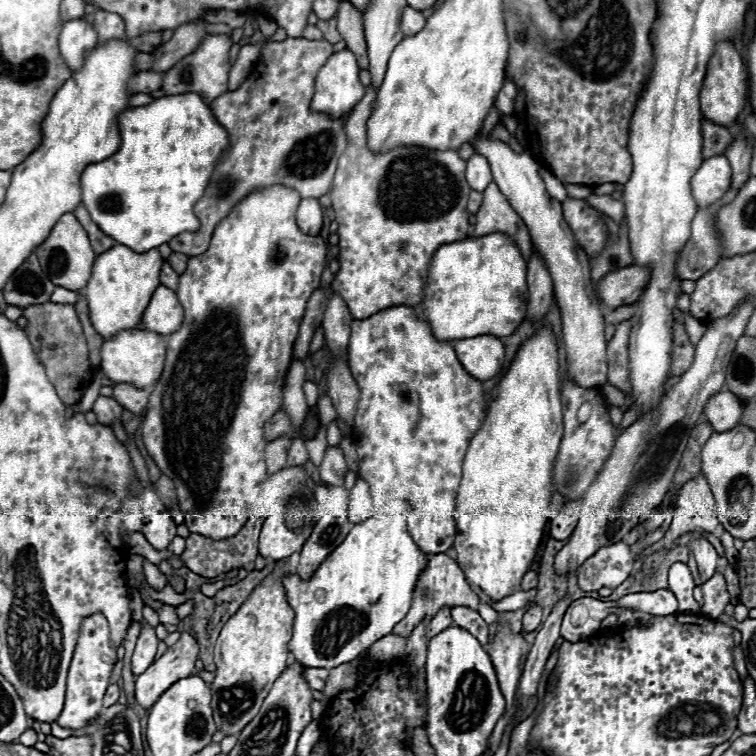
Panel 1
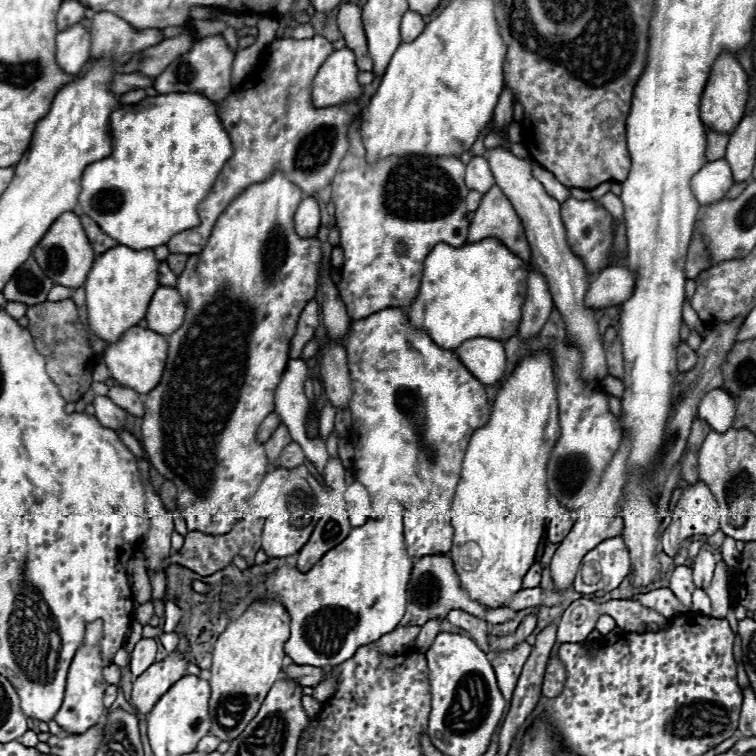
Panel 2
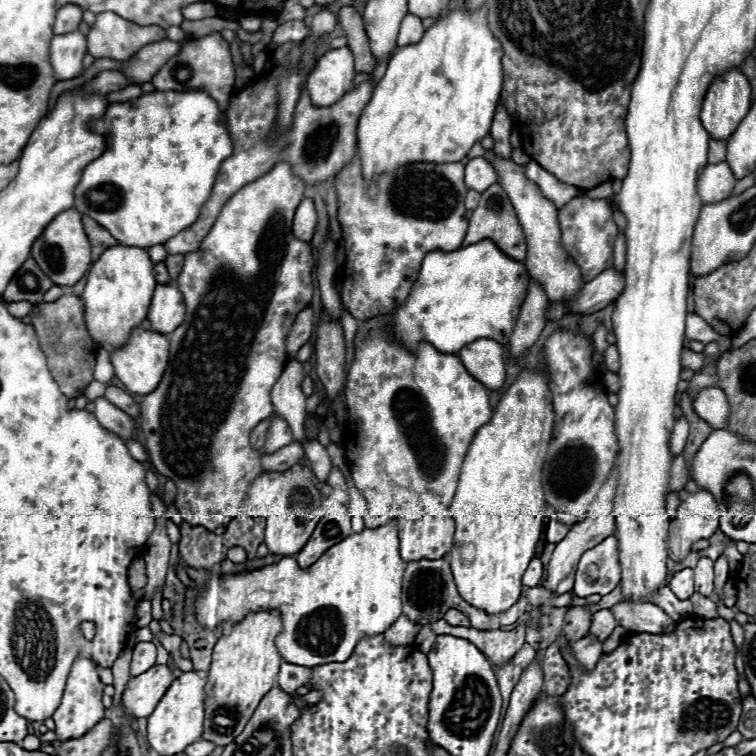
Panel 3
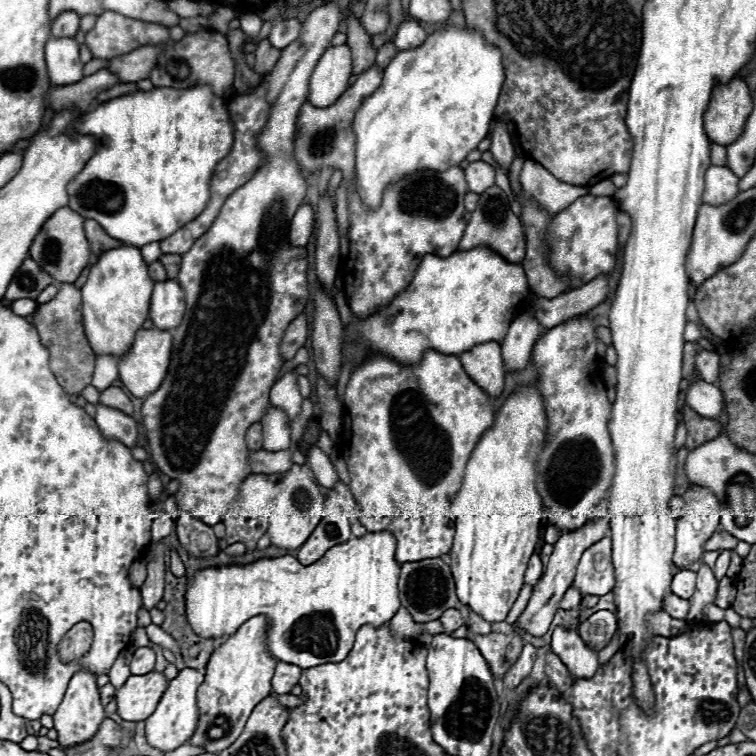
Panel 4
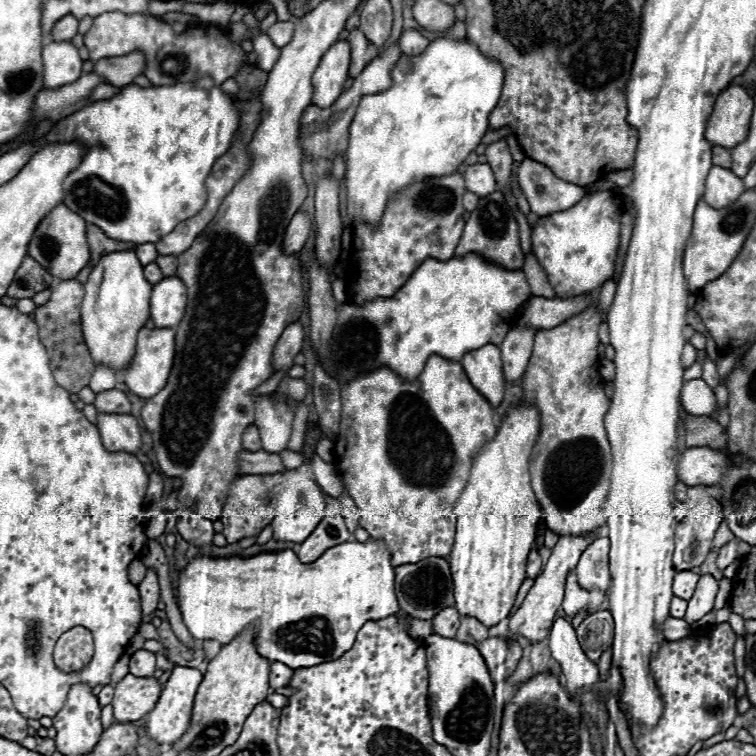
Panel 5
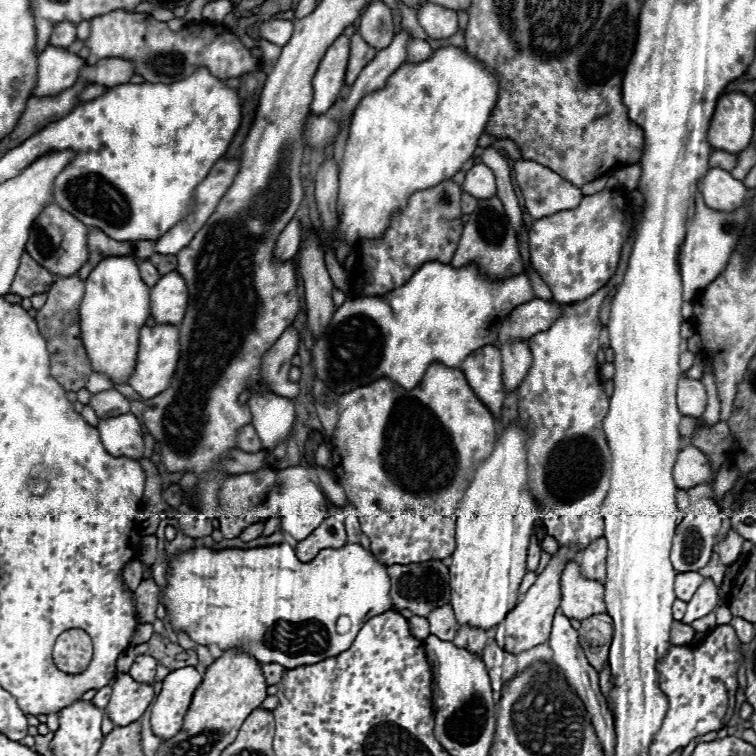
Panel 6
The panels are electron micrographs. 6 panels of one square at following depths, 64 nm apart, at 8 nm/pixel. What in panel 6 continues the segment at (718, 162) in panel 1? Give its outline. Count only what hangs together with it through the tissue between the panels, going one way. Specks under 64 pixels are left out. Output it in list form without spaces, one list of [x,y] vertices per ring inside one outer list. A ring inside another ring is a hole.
[[[714,168],[702,178],[700,184],[704,202],[708,208],[718,212],[734,212],[746,200],[746,186],[742,180],[730,176],[730,172]]]

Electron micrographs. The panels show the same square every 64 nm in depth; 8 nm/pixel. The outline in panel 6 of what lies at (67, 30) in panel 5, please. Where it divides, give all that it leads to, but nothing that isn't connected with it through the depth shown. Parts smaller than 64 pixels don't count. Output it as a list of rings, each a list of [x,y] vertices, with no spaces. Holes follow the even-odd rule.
[[[60,22],[50,36],[50,44],[58,48],[68,48],[74,40],[76,40],[76,26],[72,22]]]

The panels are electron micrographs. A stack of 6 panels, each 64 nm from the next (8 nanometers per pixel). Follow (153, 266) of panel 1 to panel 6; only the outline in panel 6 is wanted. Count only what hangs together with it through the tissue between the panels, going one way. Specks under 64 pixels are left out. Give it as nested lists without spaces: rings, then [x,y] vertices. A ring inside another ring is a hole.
[[[108,256],[104,258],[86,280],[86,294],[80,304],[80,336],[92,364],[92,370],[108,376],[114,384],[126,384],[134,374],[136,352],[138,352],[138,334],[140,328],[150,318],[150,288],[142,282],[138,264],[134,256]]]

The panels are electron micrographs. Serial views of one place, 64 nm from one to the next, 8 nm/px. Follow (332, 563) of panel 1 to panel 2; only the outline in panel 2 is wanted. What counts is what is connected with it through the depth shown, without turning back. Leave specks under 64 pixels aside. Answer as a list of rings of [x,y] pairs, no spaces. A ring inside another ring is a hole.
[[[392,502],[380,520],[352,528],[348,538],[328,550],[310,572],[298,572],[286,564],[276,568],[278,572],[238,584],[228,594],[220,596],[214,592],[210,612],[220,614],[246,598],[252,602],[276,598],[290,614],[290,638],[284,642],[286,656],[294,664],[318,668],[342,664],[354,656],[356,648],[378,640],[398,626],[404,616],[406,586],[414,562],[416,558],[408,556],[404,546],[402,506]]]

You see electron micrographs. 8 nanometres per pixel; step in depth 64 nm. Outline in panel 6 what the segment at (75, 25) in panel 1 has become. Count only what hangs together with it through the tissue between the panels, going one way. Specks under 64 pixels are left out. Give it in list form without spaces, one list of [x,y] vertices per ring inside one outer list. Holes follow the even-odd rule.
[[[48,46],[38,56],[38,80],[32,96],[58,96],[68,90],[78,80],[78,70],[84,64],[86,62],[76,54]]]

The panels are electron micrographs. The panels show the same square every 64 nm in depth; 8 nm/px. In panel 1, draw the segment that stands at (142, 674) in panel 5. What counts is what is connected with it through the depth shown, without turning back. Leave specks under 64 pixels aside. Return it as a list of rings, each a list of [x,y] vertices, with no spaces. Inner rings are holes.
[[[144,624],[142,626],[142,632],[138,636],[138,642],[136,642],[136,650],[134,650],[134,656],[132,656],[132,672],[138,676],[140,672],[144,672],[152,662],[154,662],[154,656],[156,656],[156,646],[158,646],[158,638],[154,634],[154,628]]]

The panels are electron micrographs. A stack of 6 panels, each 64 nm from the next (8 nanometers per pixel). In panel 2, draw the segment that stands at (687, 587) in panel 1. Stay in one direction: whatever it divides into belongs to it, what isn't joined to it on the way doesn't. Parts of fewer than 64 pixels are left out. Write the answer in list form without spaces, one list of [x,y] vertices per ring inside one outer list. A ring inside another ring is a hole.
[[[678,566],[670,574],[670,590],[676,594],[676,598],[684,604],[692,604],[692,592],[694,592],[694,582],[692,582],[692,568],[688,566]]]

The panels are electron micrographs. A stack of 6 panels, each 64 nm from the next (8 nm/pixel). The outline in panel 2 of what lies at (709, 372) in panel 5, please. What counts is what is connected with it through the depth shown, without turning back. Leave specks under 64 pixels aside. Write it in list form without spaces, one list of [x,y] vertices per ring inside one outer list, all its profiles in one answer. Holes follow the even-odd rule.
[[[680,342],[680,346],[678,346],[678,370],[688,372],[696,366],[696,362],[698,362],[696,352],[686,342]]]

